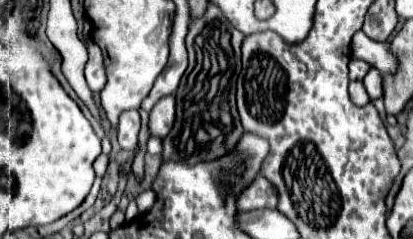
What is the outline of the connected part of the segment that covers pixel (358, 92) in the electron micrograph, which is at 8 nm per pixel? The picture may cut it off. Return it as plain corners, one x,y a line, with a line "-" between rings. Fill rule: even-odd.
351,81
349,83
349,97
357,107
363,107
369,103
369,95
365,91
365,87
359,81

